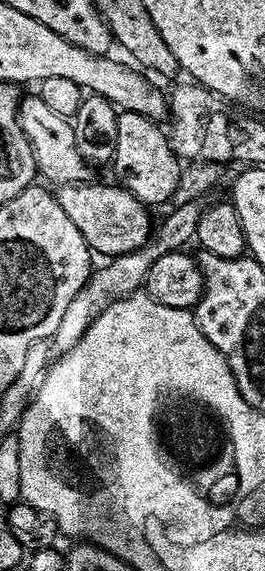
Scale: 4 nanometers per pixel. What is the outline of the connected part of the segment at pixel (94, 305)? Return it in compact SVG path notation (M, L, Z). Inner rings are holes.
M195 201L176 209L173 208L169 217L161 225L159 222L154 236L142 247L129 253L122 253L119 257L113 257L108 266L97 268L89 276L82 291L78 291L78 295L74 295L74 299L70 299L70 307L66 307L66 312L62 314L62 323L58 323L58 331L54 331L54 335L50 339L51 352L59 355L70 351L70 347L74 347L74 343L78 343L78 339L82 339L82 335L88 330L90 323L94 323L97 315L106 311L106 307L110 307L115 301L122 301L125 297L133 296L139 290L136 288L139 285L141 288L147 282L150 267L154 267L154 263L158 263L158 259L162 259L162 255L183 250L187 246L184 244L188 240L190 242L193 240L201 212L201 206Z

